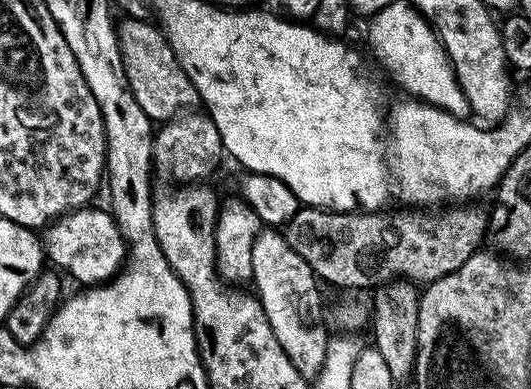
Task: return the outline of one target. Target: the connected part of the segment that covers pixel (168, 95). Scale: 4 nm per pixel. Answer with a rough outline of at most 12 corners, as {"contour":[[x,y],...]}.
{"contour":[[125,18],[127,84],[154,123],[199,99],[164,30]]}

